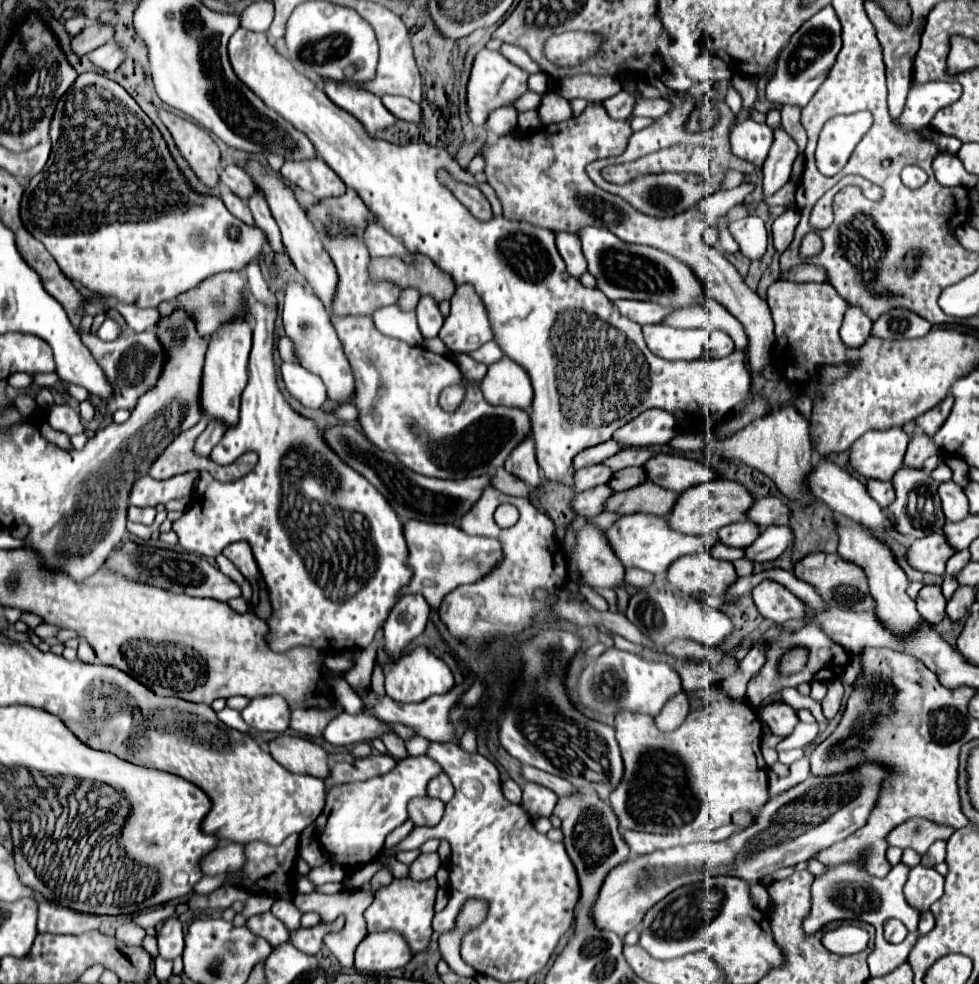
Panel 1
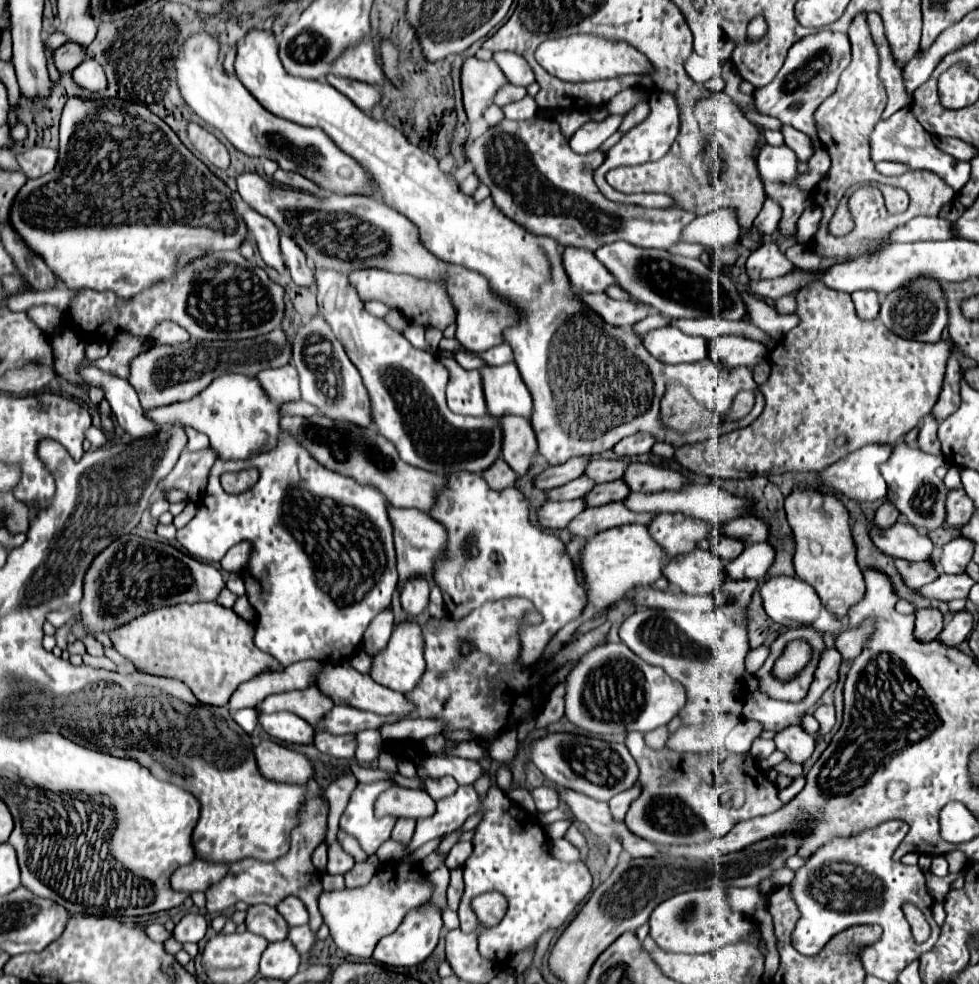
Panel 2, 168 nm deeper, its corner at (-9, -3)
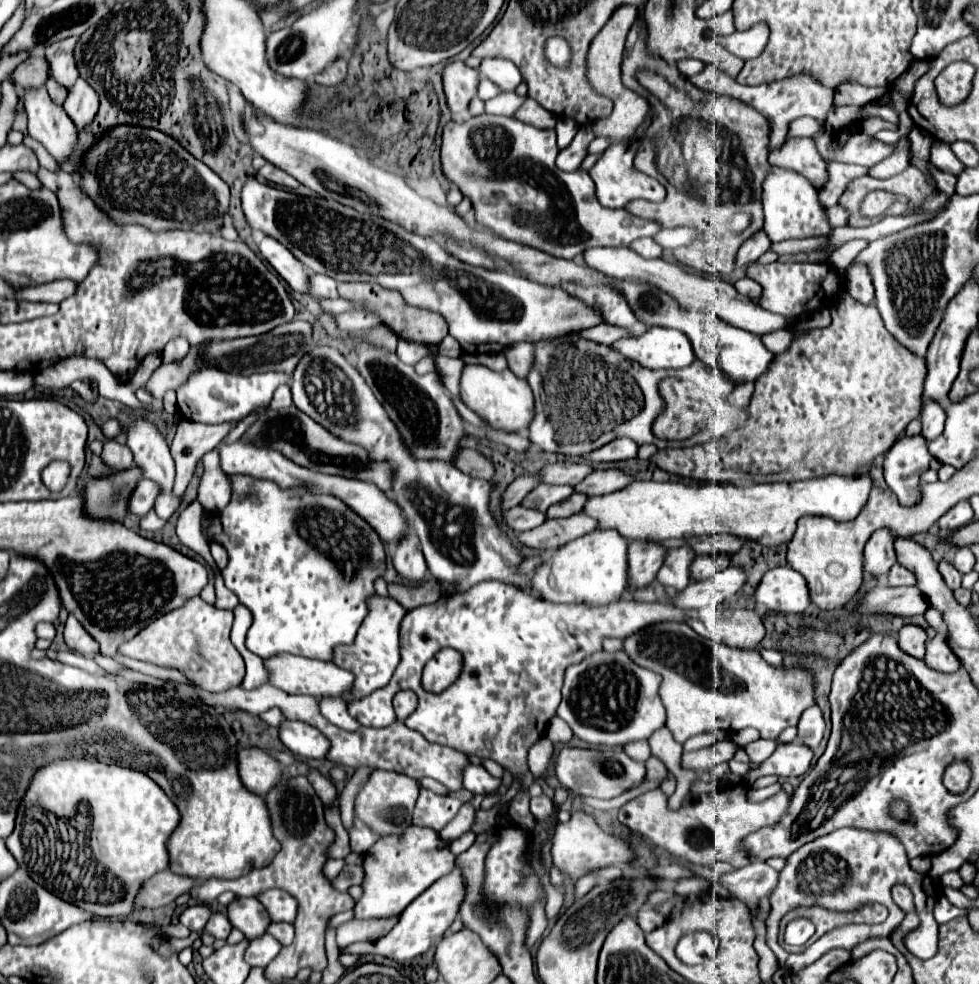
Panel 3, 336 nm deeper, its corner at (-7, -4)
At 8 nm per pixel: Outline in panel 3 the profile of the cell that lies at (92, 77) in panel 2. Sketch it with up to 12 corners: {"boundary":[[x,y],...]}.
{"boundary":[[83,78],[63,108],[77,128],[93,122],[99,96]]}

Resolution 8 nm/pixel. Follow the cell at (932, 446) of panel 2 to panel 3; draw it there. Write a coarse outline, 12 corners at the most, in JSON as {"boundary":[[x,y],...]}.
{"boundary":[[925,400],[921,434],[927,442],[943,432],[945,412],[939,402]]}

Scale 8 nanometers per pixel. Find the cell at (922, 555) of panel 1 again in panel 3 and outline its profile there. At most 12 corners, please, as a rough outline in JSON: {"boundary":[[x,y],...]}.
{"boundary":[[901,564],[889,570],[889,586],[915,586],[915,576]]}

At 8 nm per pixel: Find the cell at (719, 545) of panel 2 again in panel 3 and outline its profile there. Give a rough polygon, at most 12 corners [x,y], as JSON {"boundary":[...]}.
{"boundary":[[697,556],[691,582],[707,580],[729,566],[729,556]]}

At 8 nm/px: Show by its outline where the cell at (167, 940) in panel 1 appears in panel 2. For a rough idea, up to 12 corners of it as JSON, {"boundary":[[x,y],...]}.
{"boundary":[[185,915],[173,929],[175,941],[199,943],[205,937],[203,915]]}

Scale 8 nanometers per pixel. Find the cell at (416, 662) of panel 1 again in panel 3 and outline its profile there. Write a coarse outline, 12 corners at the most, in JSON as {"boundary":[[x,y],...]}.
{"boundary":[[373,594],[355,642],[333,662],[355,674],[347,704],[387,686],[407,610]]}

